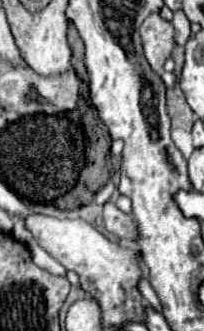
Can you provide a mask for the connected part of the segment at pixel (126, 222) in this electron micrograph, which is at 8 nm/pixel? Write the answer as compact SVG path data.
M105 202L103 208L103 220L105 228L115 234L121 240L137 240L139 238L139 228L133 218L133 214L121 212L113 202Z

